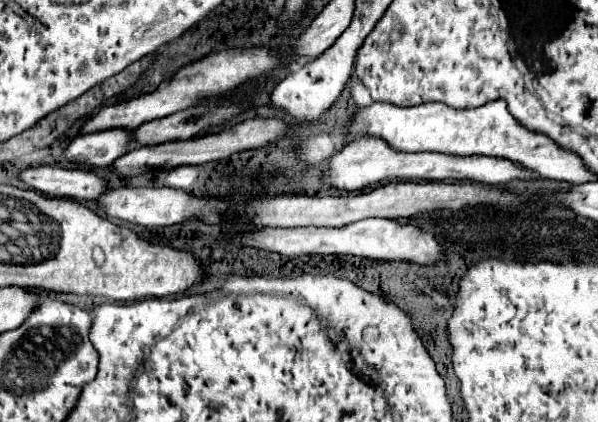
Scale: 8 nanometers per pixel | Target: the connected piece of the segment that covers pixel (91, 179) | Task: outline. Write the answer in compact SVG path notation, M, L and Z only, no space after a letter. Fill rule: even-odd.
M59 165L27 167L19 175L29 189L51 197L69 197L77 201L93 201L107 191L105 179L97 177L91 169L63 169Z

